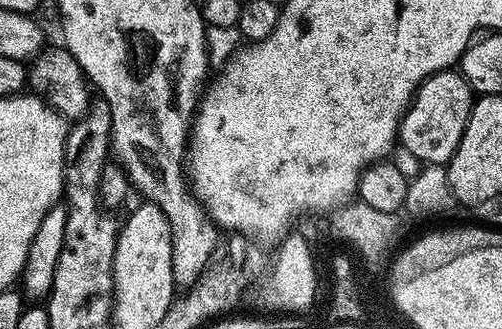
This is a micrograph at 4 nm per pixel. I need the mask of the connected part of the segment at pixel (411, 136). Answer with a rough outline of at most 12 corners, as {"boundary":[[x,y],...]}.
{"boundary":[[460,70],[429,76],[401,118],[400,146],[448,164],[475,92]]}

